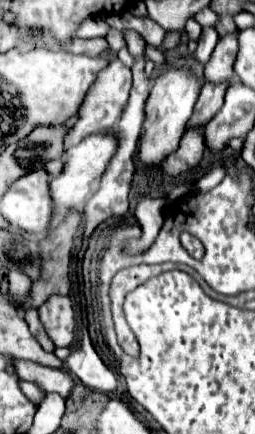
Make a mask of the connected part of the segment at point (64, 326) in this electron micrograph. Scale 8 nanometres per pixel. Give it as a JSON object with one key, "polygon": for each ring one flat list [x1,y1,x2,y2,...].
{"polygon":[[53,296,51,300,47,300,45,304,41,304,37,308,39,312,39,320,45,328,45,332,49,334,49,338,53,340,55,346,71,346,75,334,75,320,73,320,73,310,71,310,71,302,67,296]]}

